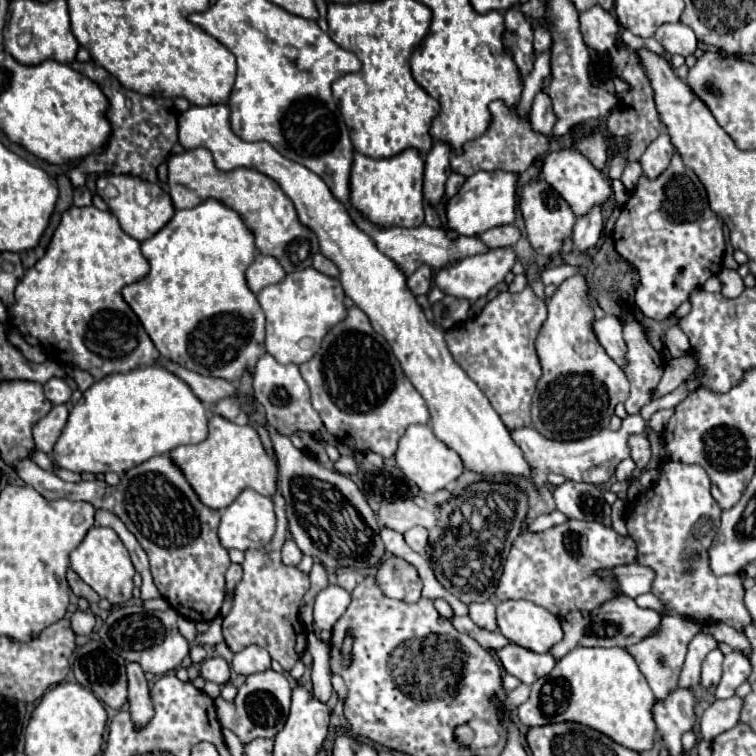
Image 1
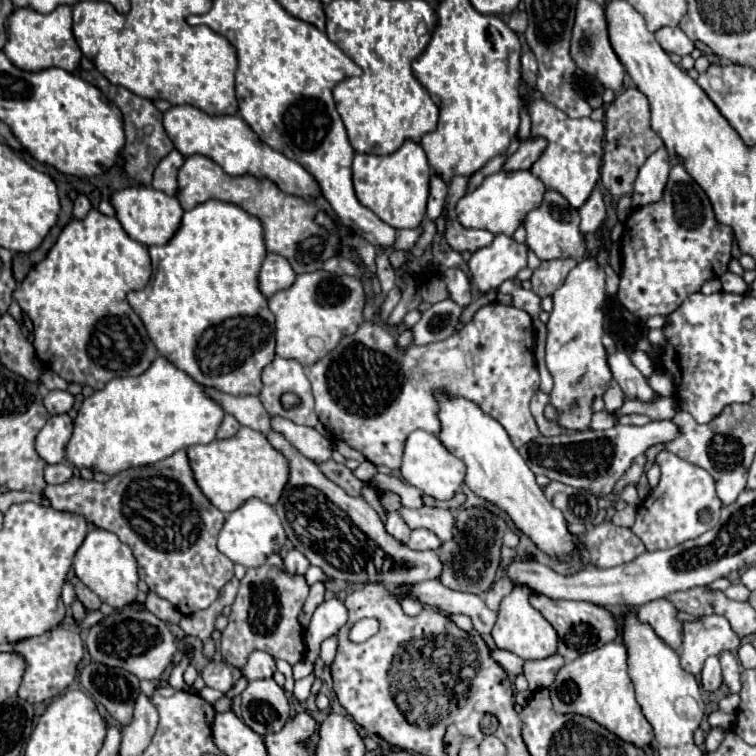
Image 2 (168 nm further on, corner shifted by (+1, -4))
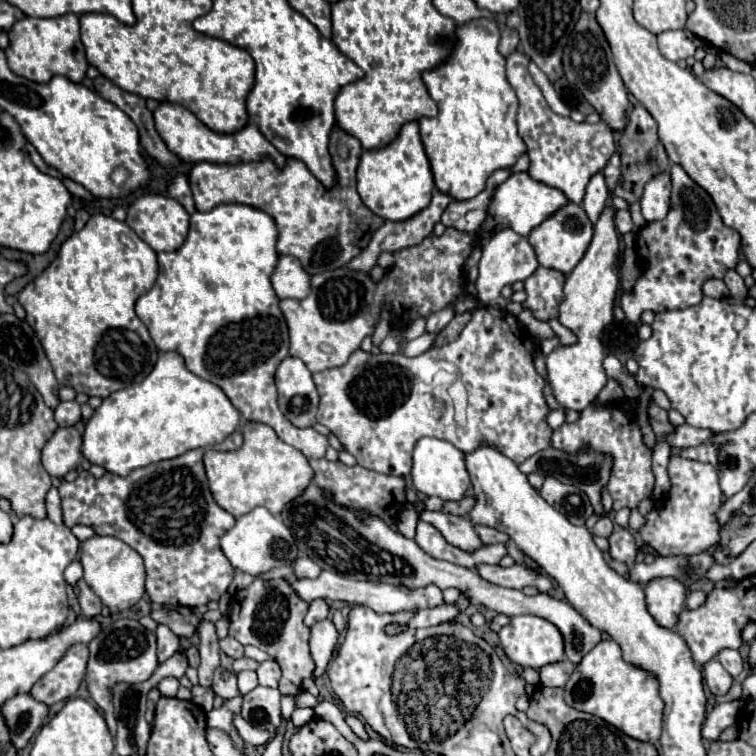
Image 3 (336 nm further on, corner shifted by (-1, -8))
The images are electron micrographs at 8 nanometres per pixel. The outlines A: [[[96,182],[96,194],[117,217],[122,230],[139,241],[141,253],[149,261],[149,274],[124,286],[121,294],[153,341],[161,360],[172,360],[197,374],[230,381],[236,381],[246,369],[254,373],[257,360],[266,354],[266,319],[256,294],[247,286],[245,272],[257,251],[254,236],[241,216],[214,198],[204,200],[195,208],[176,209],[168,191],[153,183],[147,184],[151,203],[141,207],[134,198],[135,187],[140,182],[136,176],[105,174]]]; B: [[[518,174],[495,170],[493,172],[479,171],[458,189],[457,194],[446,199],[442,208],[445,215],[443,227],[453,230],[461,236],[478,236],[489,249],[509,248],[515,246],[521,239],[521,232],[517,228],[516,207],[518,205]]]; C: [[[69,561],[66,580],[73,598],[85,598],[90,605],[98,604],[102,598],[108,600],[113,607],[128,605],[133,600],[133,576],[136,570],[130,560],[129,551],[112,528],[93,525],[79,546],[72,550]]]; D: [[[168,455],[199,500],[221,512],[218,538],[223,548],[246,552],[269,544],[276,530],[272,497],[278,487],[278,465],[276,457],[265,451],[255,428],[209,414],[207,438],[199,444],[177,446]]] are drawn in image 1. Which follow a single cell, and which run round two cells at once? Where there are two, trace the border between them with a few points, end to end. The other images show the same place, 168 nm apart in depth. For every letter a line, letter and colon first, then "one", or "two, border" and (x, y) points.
A: two, border (176, 209), (173, 215), (153, 235), (139, 242)
B: two, border (514, 223), (490, 227), (477, 235)
C: two, border (70, 568), (85, 582), (100, 597)
D: two, border (271, 498), (251, 487), (246, 487), (221, 512)

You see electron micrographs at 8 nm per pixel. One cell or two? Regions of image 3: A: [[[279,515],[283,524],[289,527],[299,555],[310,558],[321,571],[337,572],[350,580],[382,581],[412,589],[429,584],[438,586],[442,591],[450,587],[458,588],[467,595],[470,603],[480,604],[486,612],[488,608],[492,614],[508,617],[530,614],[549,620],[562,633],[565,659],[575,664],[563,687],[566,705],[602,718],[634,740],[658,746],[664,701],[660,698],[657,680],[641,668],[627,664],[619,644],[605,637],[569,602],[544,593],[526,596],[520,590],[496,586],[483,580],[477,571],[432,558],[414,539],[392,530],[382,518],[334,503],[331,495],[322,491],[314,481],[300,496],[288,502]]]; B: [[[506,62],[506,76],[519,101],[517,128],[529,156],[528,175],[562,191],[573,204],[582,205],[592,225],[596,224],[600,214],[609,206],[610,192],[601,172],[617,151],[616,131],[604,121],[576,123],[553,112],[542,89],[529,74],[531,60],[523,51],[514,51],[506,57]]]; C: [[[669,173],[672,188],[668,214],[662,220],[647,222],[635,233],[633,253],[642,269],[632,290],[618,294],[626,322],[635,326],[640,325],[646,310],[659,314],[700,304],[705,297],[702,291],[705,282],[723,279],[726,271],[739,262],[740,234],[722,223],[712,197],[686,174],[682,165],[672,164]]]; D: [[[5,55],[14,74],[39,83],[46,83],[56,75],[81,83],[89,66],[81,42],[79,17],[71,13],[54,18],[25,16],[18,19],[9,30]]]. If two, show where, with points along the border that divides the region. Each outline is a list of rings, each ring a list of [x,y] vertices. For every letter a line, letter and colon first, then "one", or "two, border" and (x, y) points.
A: two, border (605, 637), (590, 651), (575, 665)
B: two, border (600, 173), (596, 173), (587, 182), (581, 204)
C: one
D: one

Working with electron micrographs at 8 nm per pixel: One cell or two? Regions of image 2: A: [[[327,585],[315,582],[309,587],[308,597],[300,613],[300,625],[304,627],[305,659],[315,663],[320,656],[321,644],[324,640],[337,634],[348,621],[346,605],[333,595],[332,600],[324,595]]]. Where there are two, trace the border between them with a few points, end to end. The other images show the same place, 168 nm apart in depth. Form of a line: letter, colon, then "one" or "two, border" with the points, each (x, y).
A: two, border (326, 596), (313, 611), (304, 628)

